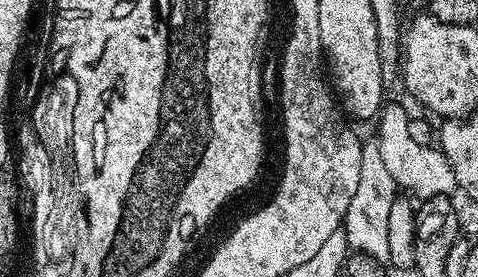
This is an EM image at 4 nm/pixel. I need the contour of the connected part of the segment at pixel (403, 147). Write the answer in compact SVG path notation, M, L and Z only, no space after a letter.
M391 102L384 105L377 118L377 123L379 122L377 143L391 177L402 191L407 190L417 196L416 199L422 201L444 193L452 193L457 188L452 165L438 147L419 145L409 136L410 119L410 113L407 114L403 105L391 104Z

